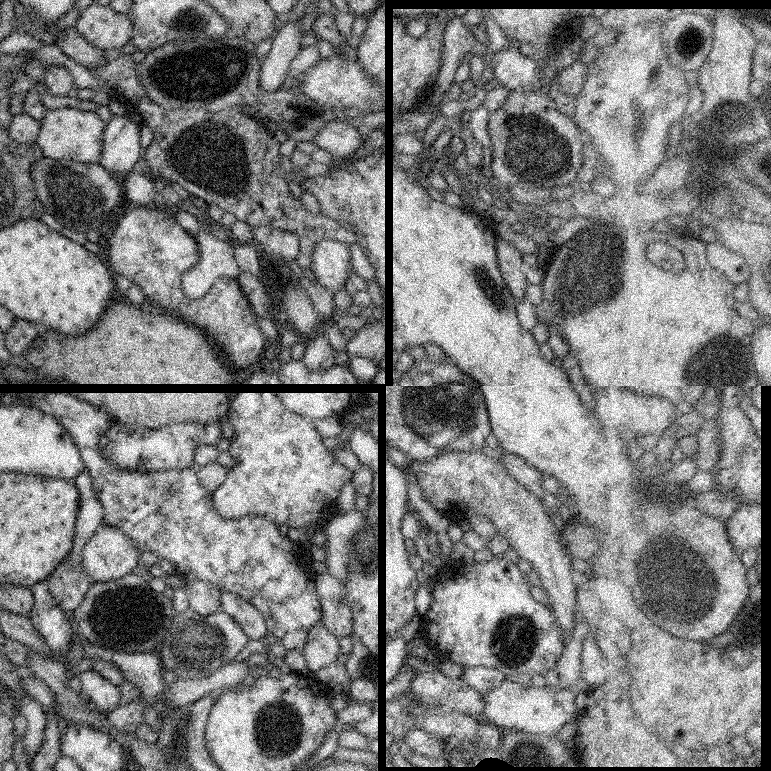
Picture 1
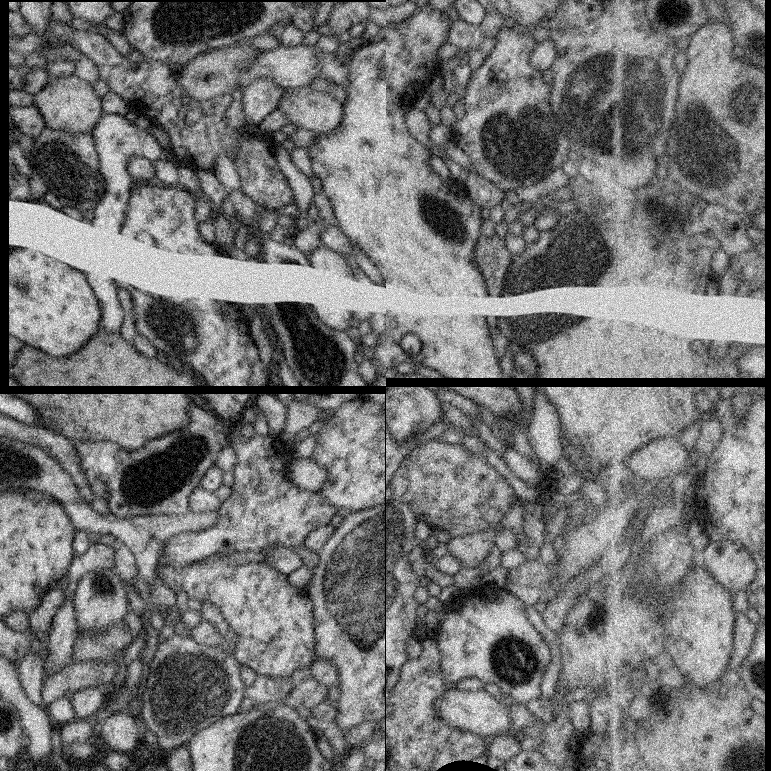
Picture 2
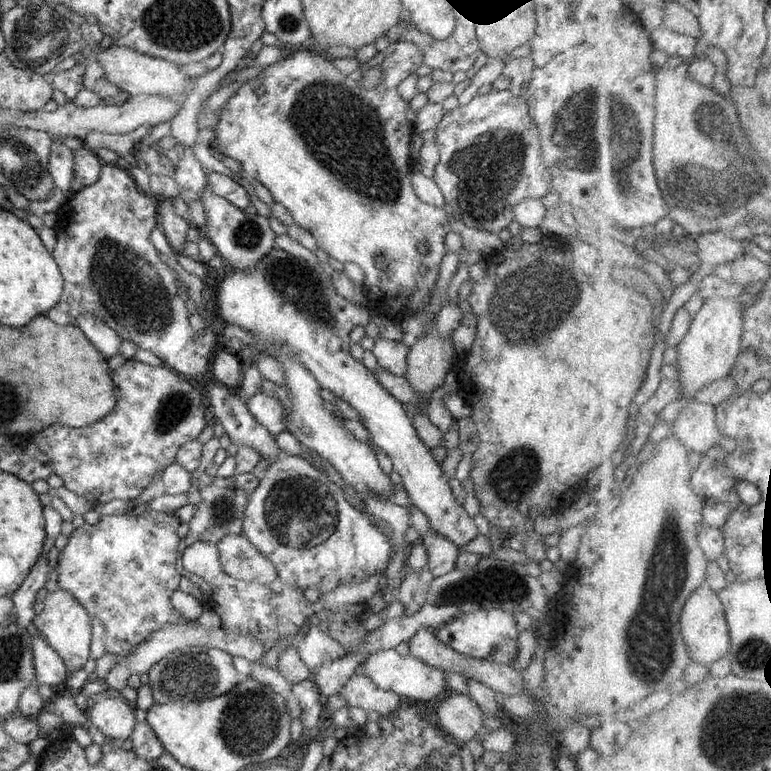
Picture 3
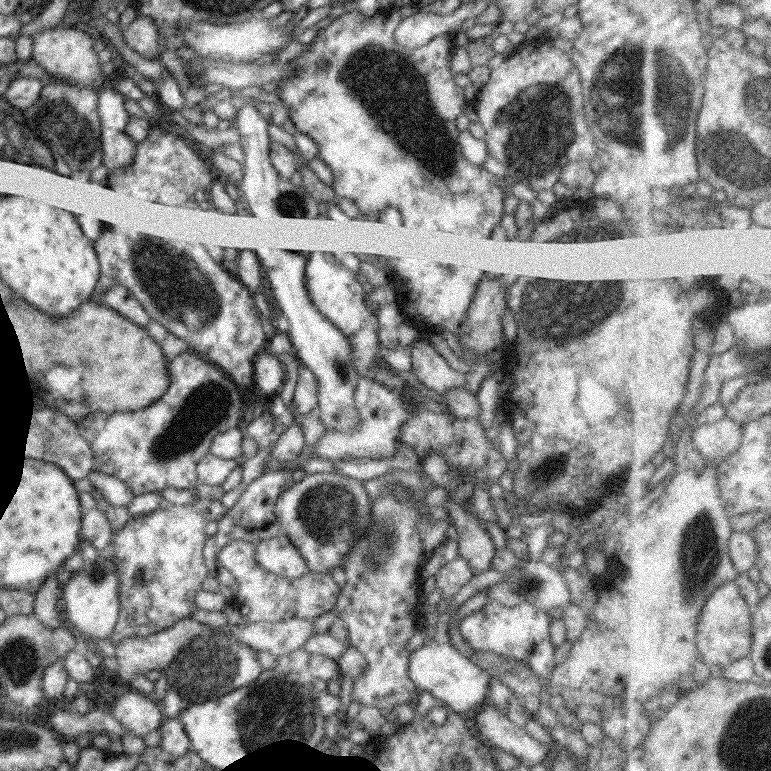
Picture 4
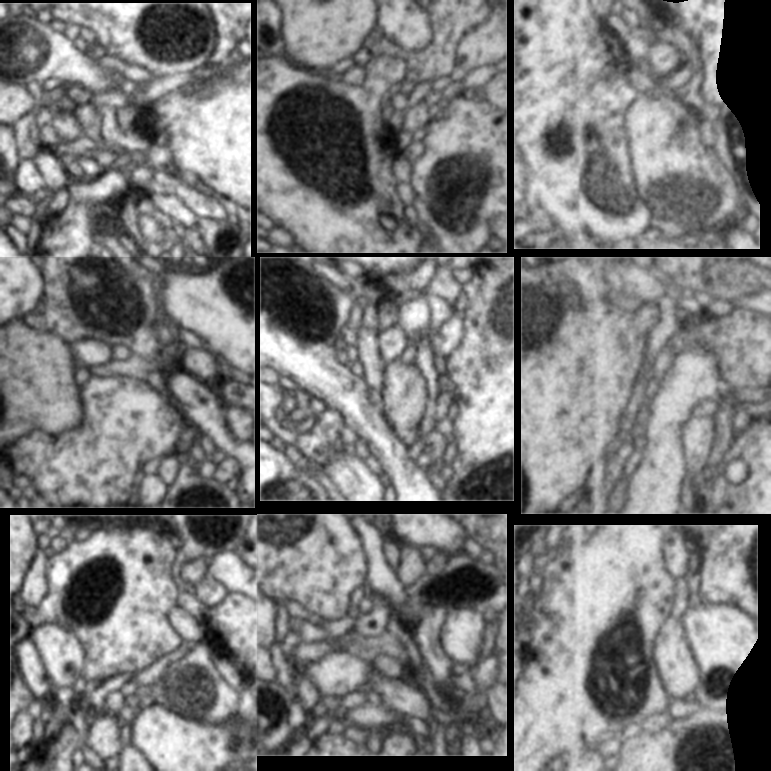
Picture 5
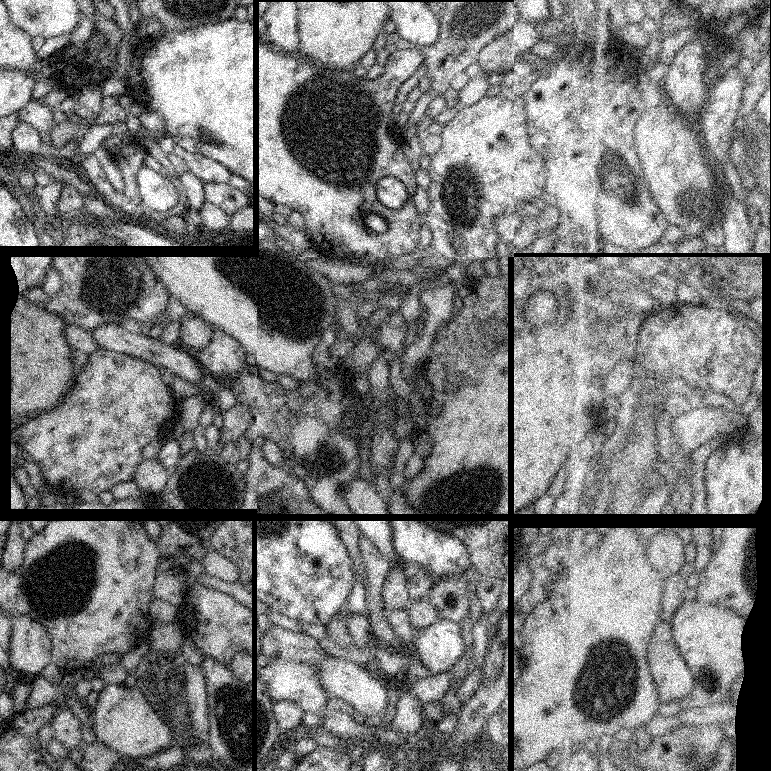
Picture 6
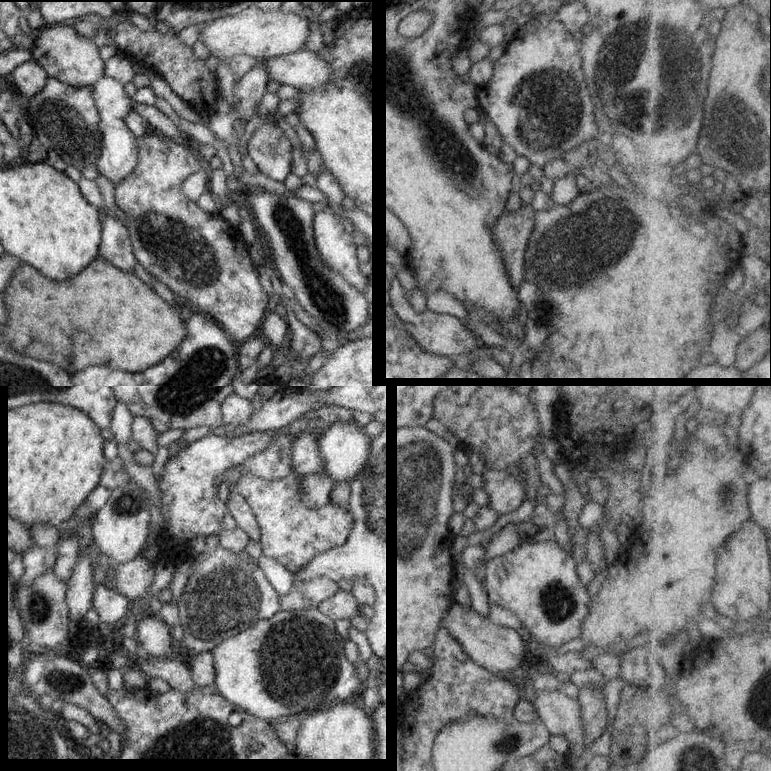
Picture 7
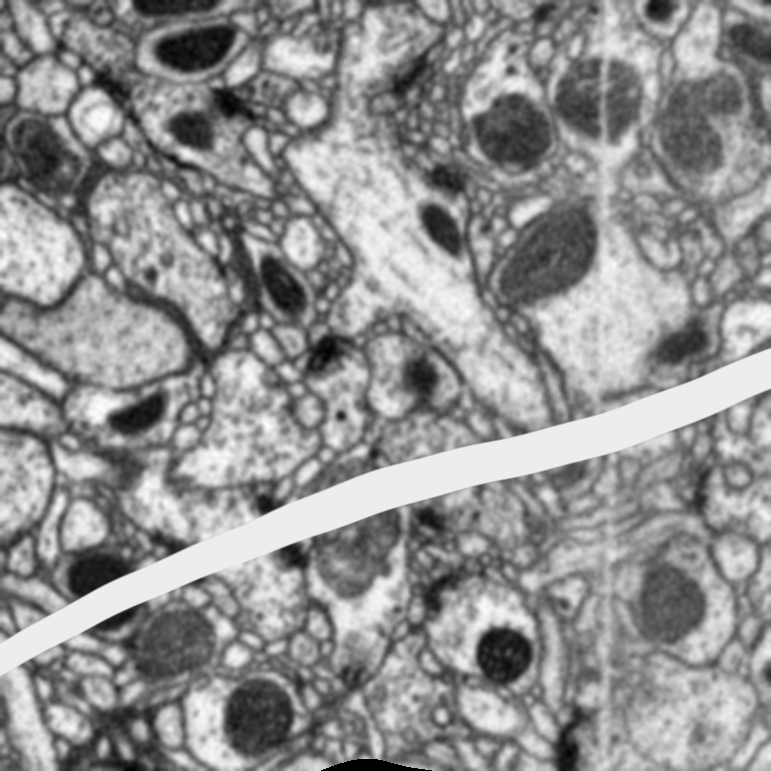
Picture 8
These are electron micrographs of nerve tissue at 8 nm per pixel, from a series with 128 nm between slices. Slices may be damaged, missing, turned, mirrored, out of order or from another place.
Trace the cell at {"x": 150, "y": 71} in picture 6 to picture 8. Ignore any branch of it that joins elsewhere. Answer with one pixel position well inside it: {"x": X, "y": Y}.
{"x": 405, "y": 226}

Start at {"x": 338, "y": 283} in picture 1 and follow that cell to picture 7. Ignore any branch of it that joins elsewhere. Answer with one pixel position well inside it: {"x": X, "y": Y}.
{"x": 338, "y": 248}

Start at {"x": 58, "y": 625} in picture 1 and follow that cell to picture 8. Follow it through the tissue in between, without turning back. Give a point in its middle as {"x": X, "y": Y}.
{"x": 21, "y": 559}

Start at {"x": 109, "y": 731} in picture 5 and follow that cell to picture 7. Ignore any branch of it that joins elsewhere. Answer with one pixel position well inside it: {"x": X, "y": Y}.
{"x": 152, "y": 637}

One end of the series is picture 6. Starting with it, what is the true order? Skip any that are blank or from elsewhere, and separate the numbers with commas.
6, 5, 3, 4, 7, 2, 8, 1

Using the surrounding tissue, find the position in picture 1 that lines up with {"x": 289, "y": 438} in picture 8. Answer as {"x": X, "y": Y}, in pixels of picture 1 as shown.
{"x": 309, "y": 480}

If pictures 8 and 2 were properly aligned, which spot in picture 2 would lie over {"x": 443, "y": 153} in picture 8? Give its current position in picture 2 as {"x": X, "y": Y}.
{"x": 455, "y": 158}

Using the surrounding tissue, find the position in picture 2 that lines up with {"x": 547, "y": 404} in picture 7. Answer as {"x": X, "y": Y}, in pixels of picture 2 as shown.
{"x": 502, "y": 465}

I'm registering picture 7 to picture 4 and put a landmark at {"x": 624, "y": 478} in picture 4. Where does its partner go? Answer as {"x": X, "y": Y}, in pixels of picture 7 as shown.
{"x": 646, "y": 433}

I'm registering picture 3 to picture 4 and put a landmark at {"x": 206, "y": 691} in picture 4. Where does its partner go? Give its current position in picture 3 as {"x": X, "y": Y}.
{"x": 182, "y": 691}

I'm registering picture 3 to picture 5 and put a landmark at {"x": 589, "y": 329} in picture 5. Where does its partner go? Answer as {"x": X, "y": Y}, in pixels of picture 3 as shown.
{"x": 597, "y": 315}

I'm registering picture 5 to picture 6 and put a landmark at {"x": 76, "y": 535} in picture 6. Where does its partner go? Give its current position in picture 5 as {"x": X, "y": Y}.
{"x": 100, "y": 555}

